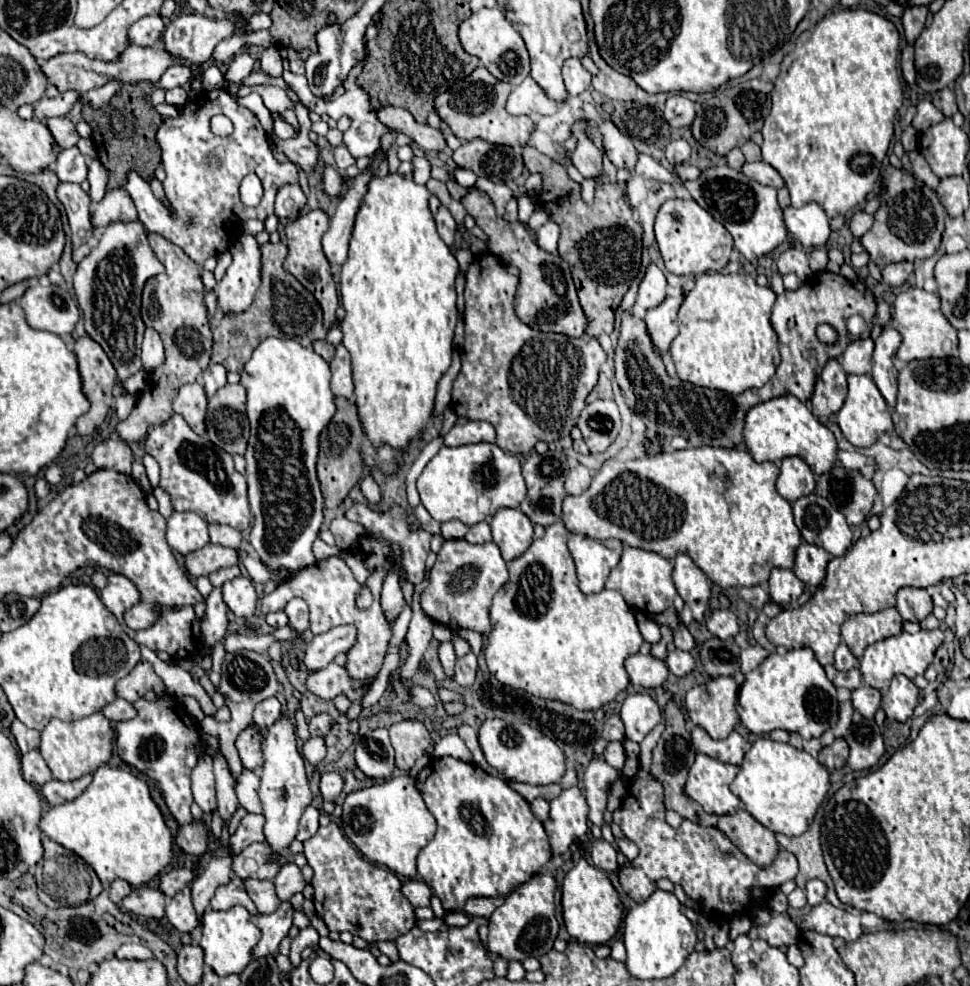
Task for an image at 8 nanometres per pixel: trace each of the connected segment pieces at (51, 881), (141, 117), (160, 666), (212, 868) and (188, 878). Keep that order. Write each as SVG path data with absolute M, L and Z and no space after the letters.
M43 836L45 866L43 866L43 890L63 906L81 906L89 900L89 866L75 852L51 842Z
M151 82L125 84L123 94L113 98L107 108L93 108L91 104L83 106L83 120L93 128L93 144L99 154L101 164L109 172L107 188L119 186L119 178L127 178L129 172L137 172L143 180L155 176L155 168L161 162L161 148L155 140L155 132L161 126L163 118L153 110L151 104Z
M141 646L141 656L143 656L143 658L155 668L155 672L163 678L163 682L165 682L169 694L173 694L173 696L193 696L193 698L201 704L201 710L203 710L207 716L215 714L217 708L213 706L209 694L203 690L203 686L201 686L199 682L195 682L195 680L191 678L191 674L189 674L187 670L183 670L183 668L179 668L179 666L167 666L163 660L159 660L159 658L155 656L153 650L149 650L149 648L145 648L145 646Z
M213 858L207 868L195 878L195 882L191 884L193 890L193 904L195 910L199 912L199 920L203 916L203 910L209 906L209 900L213 898L215 890L219 886L229 884L231 880L231 858Z
M175 868L167 874L161 874L161 880L159 880L159 890L165 894L165 896L175 896L177 892L181 892L187 884L191 884L195 878L193 870L189 868Z

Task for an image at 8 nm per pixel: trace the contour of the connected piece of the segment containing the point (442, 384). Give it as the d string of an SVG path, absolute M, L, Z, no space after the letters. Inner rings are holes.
M455 350L455 352L453 352L453 362L451 362L449 370L443 374L443 378L441 378L439 384L437 384L437 396L435 396L433 416L443 414L443 410L449 406L449 402L451 402L451 384L453 384L453 380L457 378L459 370L461 370L461 360L459 360L459 352Z

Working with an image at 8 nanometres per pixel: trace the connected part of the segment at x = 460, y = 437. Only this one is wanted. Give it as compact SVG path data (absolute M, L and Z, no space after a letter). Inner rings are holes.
M457 422L445 434L445 446L463 446L475 442L495 442L495 428L489 422Z

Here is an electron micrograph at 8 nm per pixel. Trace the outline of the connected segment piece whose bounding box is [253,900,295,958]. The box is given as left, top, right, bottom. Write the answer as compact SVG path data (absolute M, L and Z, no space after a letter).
M289 900L281 902L281 906L273 914L265 914L257 918L257 926L261 930L261 940L253 950L253 958L261 958L263 954L277 952L279 942L289 934L293 926L293 904Z

